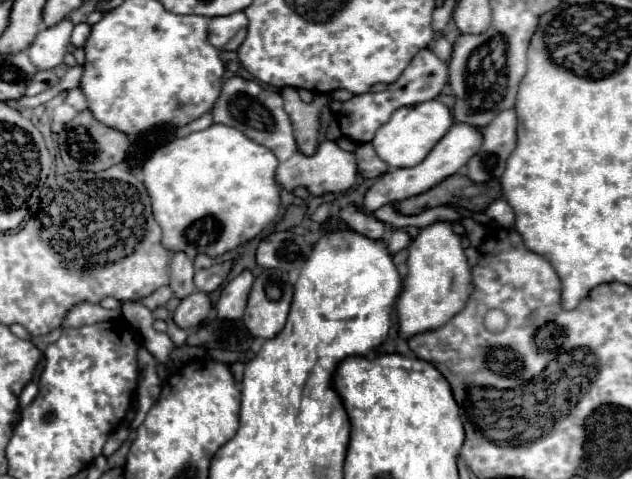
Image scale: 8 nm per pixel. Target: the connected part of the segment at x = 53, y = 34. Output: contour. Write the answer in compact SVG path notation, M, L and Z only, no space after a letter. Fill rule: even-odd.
M63 19L51 27L43 27L29 47L29 57L39 69L53 69L63 63L67 53L67 45L71 43L75 23L71 19Z

